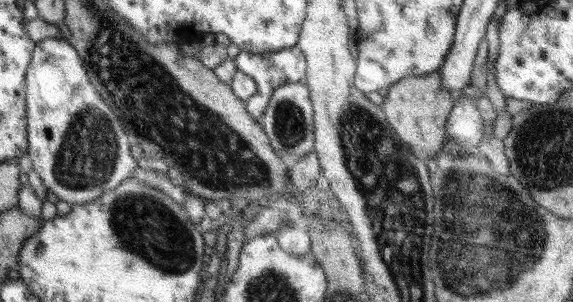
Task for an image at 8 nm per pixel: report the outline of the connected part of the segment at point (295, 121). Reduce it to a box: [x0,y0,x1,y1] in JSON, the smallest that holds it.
[261,82,314,168]

